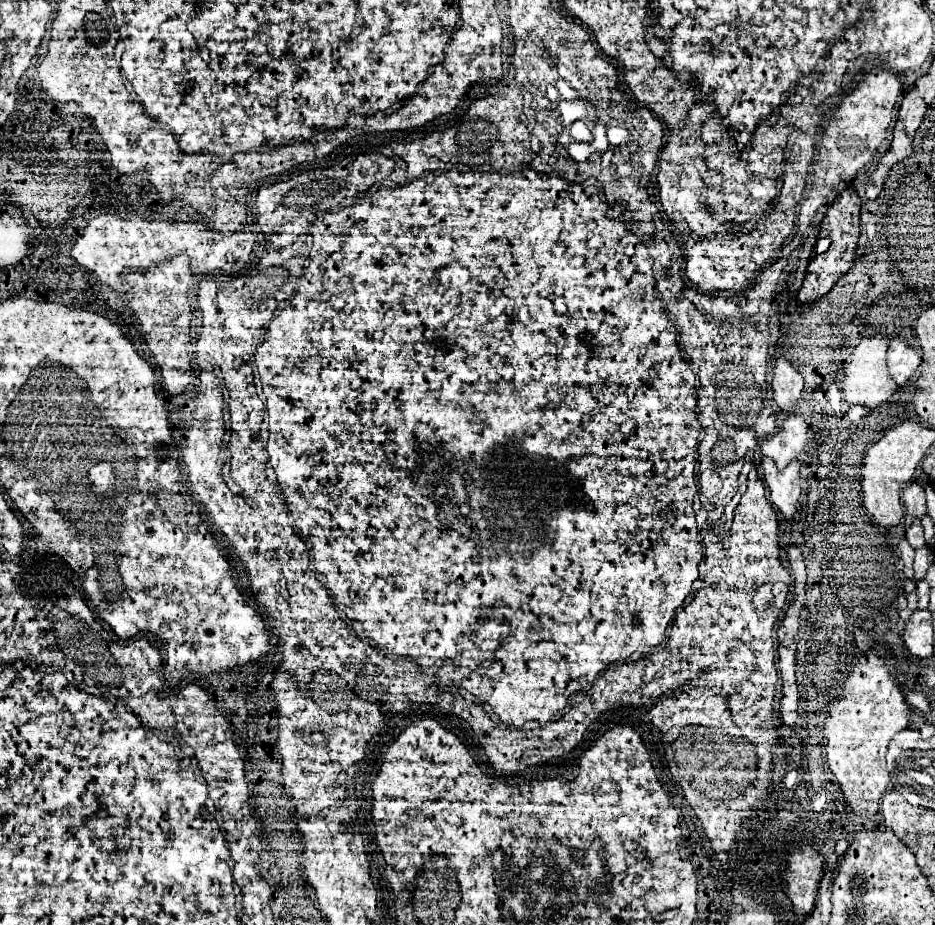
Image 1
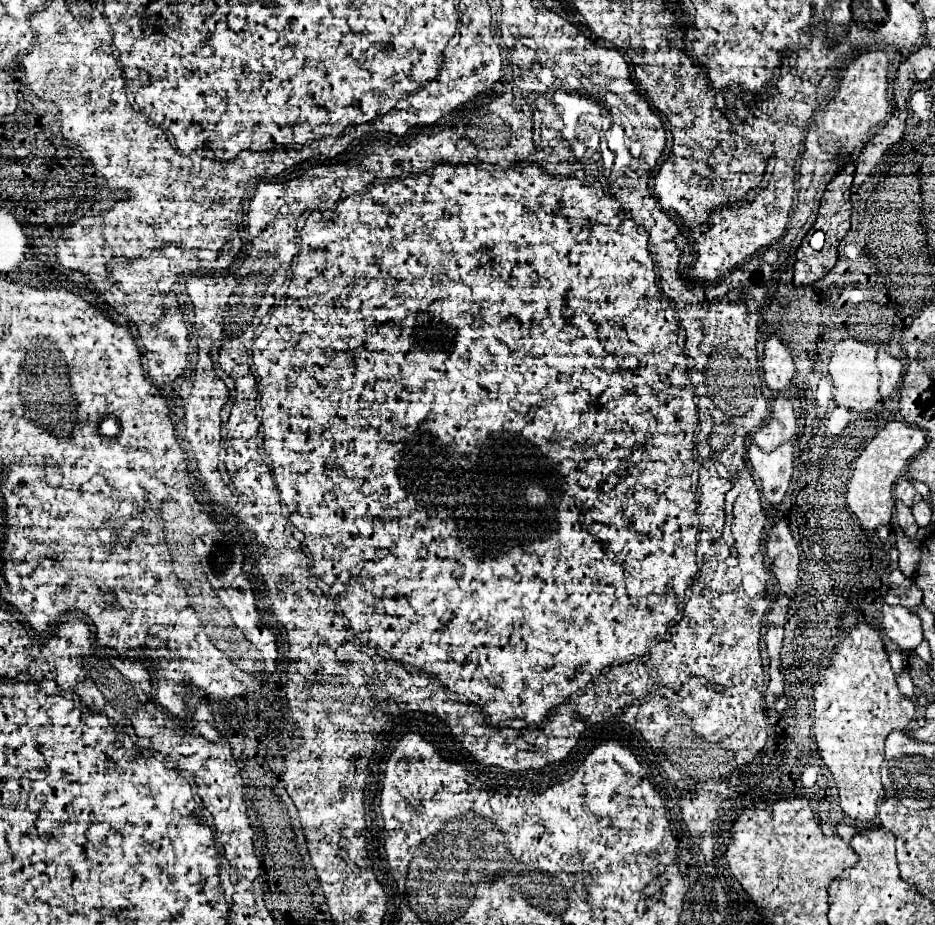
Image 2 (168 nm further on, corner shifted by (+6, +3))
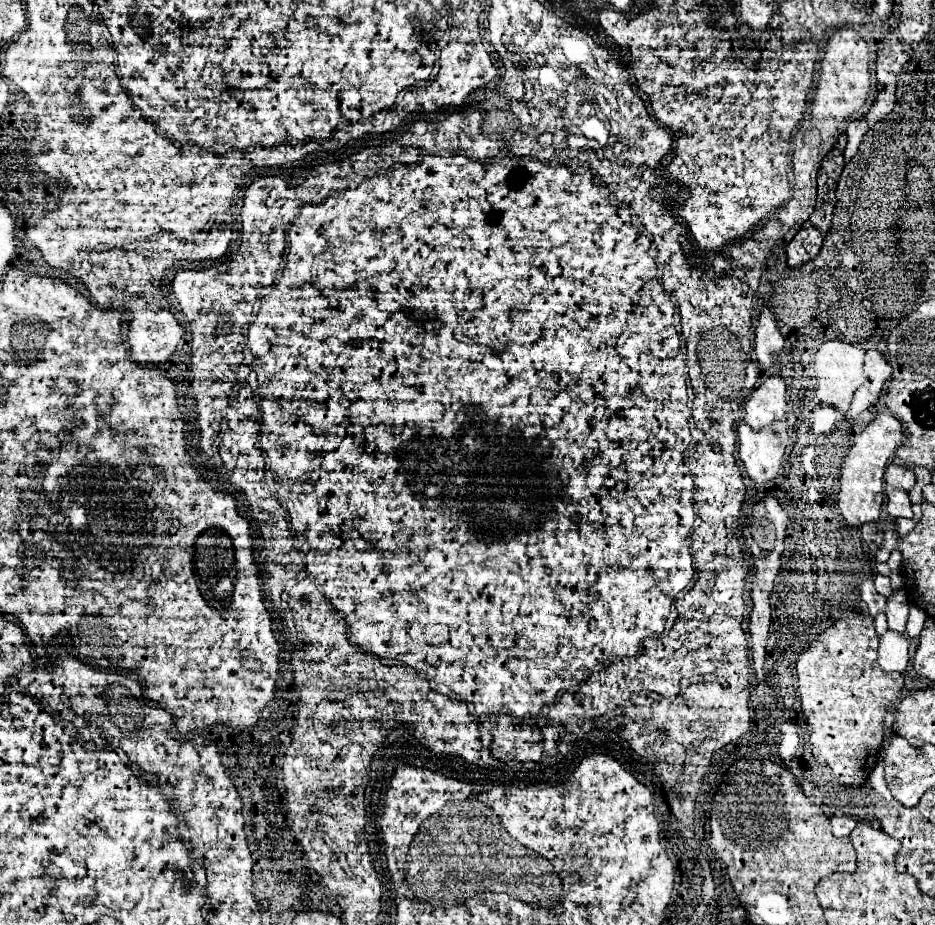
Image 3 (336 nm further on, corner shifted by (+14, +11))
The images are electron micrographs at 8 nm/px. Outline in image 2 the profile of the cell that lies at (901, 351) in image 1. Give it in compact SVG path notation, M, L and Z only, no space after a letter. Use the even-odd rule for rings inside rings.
M879 350L875 356L875 364L879 370L879 394L889 394L893 386L899 388L901 376L903 376L901 362L895 356L891 356L889 352Z

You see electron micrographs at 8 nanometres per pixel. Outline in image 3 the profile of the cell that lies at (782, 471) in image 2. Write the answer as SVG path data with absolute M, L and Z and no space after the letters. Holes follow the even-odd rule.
M789 416L753 432L745 422L739 424L739 458L745 464L749 478L761 486L771 484L783 464L783 454L789 444Z

